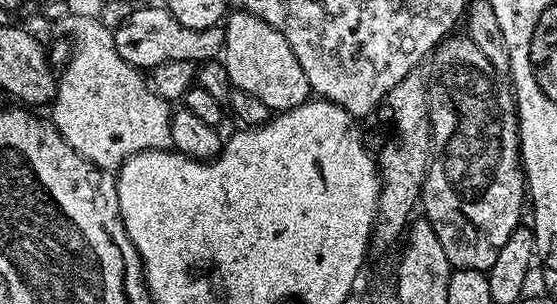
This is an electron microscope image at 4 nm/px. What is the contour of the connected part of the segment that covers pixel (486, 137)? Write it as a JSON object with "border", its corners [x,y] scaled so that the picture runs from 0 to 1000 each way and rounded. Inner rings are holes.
{"border":[[[842,122],[815,125],[795,128],[770,197],[772,434],[779,464],[754,681],[783,753],[811,882],[874,895],[912,780],[939,730],[937,664],[948,655],[930,493],[930,378],[917,289],[883,201]]]}

